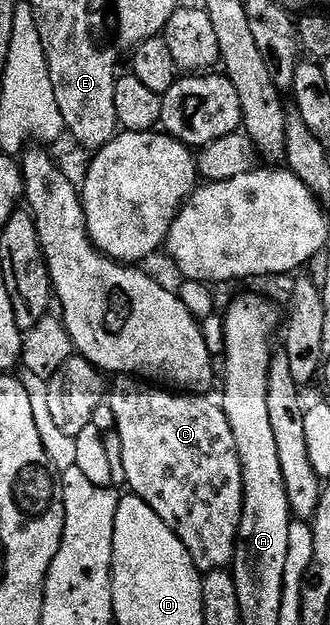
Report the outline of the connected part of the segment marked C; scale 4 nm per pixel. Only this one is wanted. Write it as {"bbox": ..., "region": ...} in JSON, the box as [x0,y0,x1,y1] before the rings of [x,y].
{"bbox":[108,376,242,572],"region":[[[118,376],[113,379],[112,385],[108,390],[108,404],[112,408],[114,417],[114,430],[118,434],[118,450],[122,453],[122,462],[120,458],[120,474],[126,477],[129,493],[135,494],[184,544],[184,548],[192,556],[194,566],[200,572],[209,572],[214,570],[226,570],[234,560],[234,545],[238,543],[238,525],[242,515],[242,465],[240,456],[236,452],[236,440],[232,436],[232,428],[228,424],[228,416],[222,411],[221,405],[214,402],[206,394],[188,394],[185,392],[175,392],[170,388],[159,388],[154,384],[147,384],[133,376]]]}

